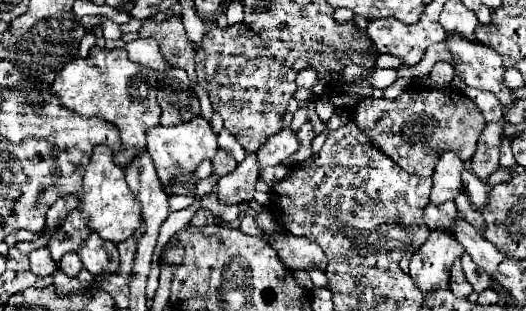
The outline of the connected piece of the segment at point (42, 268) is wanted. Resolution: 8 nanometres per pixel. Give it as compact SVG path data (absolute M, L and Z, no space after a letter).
M46 247L32 251L28 257L30 257L30 271L32 271L34 275L46 277L46 275L52 275L52 273L54 273L56 265L54 265L54 261L52 261L52 257L50 257L50 251L48 251Z

